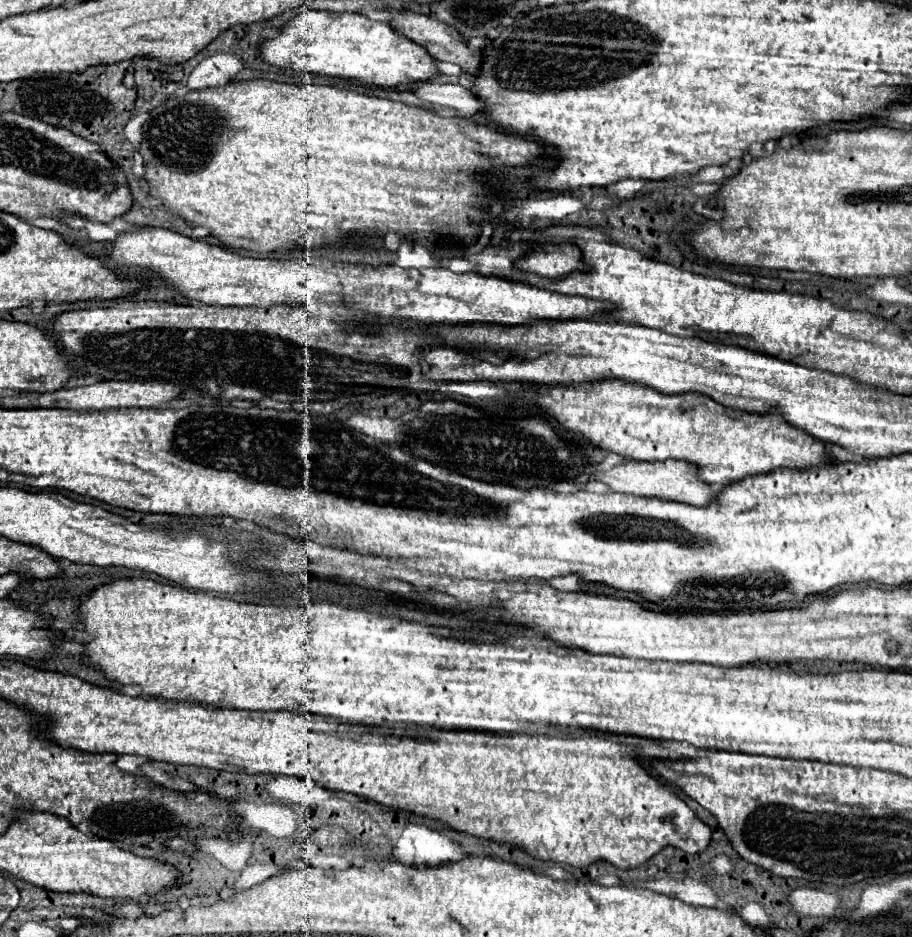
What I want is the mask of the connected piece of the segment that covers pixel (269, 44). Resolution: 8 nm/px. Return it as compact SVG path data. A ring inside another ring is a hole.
M308 10L288 20L278 34L258 46L258 56L278 68L292 68L296 72L312 72L340 78L354 78L368 86L396 88L400 84L412 84L430 80L438 74L428 52L394 32L386 22L370 20L362 14L350 12L318 12Z

